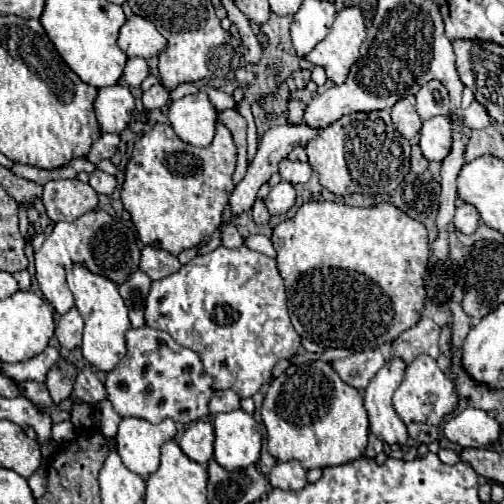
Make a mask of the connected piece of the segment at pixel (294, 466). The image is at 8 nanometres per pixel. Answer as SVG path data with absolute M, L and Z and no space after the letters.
M290 460L290 462L278 462L272 472L270 472L270 484L272 488L280 488L280 490L290 490L296 492L300 488L304 488L308 484L306 480L306 470L300 466L298 460Z

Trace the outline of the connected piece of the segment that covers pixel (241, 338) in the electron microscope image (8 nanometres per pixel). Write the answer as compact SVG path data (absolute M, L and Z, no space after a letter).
M220 246L210 254L196 256L178 272L152 282L146 300L146 326L168 332L180 346L192 348L196 354L200 354L204 372L208 372L208 376L214 380L212 388L234 388L240 398L254 396L262 384L270 382L274 364L294 356L302 342L286 312L284 282L276 270L276 260L248 250L246 246L234 250Z

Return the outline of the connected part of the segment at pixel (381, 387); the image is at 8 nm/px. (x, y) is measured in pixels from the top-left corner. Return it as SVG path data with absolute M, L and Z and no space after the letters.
M388 360L364 392L364 406L370 418L370 432L388 446L406 446L408 440L406 426L392 408L392 394L400 386L404 370L406 366L402 360Z

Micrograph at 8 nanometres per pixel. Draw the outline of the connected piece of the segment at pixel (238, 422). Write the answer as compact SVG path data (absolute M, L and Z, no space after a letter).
M244 410L216 414L214 420L214 458L226 470L246 468L258 462L262 446L260 424Z

